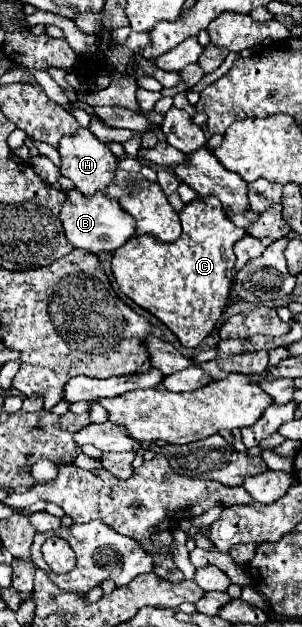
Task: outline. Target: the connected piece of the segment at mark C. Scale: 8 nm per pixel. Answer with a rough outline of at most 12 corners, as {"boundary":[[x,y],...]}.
{"boundary":[[218,198],[180,210],[170,244],[112,254],[120,290],[198,346],[222,316],[234,242]]}

